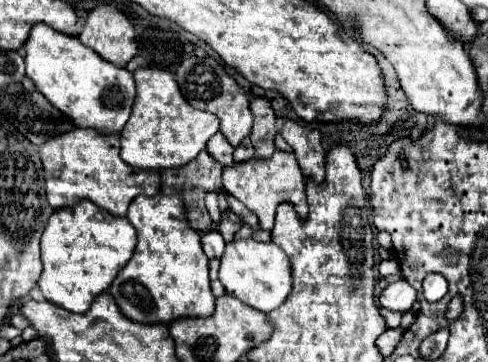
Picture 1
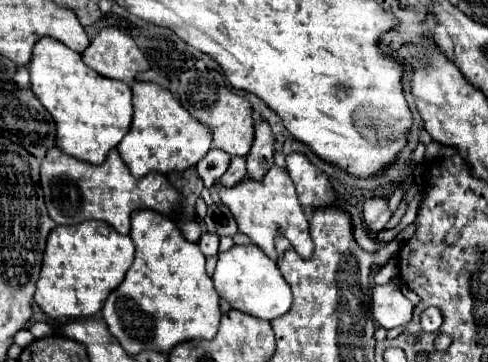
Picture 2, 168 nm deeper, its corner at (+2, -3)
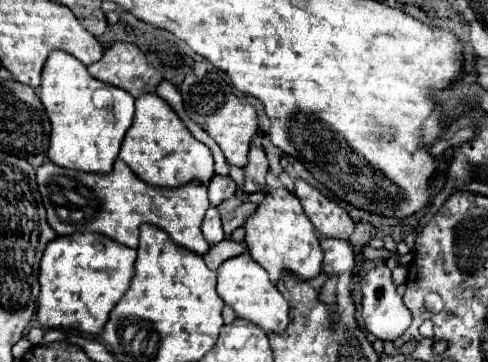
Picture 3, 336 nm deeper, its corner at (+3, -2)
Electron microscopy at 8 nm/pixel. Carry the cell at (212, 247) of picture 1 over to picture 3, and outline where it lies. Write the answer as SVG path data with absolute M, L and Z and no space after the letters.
M210 207L206 211L206 217L202 221L202 233L204 233L204 239L210 243L210 247L214 247L216 243L220 243L224 239L224 231L222 231L220 215L218 215L216 207Z

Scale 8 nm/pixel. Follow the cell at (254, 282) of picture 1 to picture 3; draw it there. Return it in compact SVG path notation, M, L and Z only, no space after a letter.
M248 253L226 259L216 273L218 273L216 291L222 297L222 301L236 311L238 317L260 325L266 333L272 333L272 331L282 333L288 327L290 323L288 301L278 291L278 287L268 279L268 273Z

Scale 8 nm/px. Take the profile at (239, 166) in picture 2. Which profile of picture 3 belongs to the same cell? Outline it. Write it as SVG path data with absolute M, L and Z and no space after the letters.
M214 175L210 185L208 185L208 199L210 205L216 207L218 203L222 203L224 199L230 199L236 191L236 183L232 177L222 177L222 175Z

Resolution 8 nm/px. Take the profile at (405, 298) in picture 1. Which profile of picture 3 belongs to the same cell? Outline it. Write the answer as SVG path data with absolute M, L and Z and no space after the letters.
M386 265L372 269L362 279L362 317L366 329L382 341L394 341L412 321L408 307L396 293L396 285Z

